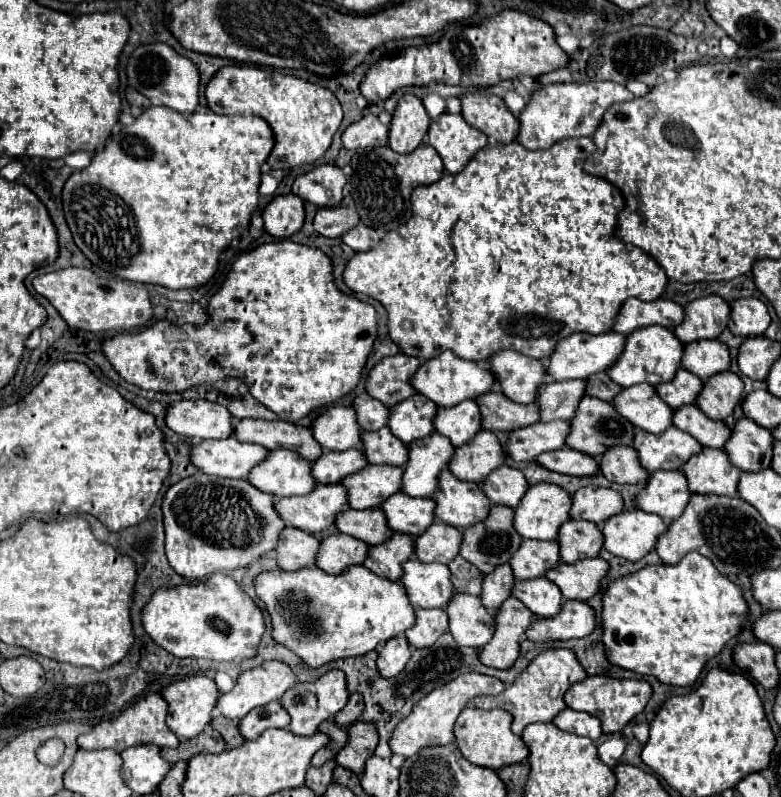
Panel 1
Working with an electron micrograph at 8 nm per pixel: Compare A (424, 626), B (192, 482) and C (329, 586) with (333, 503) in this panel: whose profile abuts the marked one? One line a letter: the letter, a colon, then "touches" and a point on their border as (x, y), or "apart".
A: apart
B: touches (279, 514)
C: apart

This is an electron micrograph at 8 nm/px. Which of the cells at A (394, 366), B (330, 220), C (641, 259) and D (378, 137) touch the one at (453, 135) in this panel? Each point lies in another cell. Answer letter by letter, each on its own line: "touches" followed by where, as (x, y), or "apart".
A: apart
B: apart
C: touches (467, 162)
D: apart

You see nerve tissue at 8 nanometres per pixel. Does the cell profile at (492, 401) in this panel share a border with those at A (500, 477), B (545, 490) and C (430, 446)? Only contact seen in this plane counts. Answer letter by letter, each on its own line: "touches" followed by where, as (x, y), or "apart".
A: apart
B: apart
C: apart

